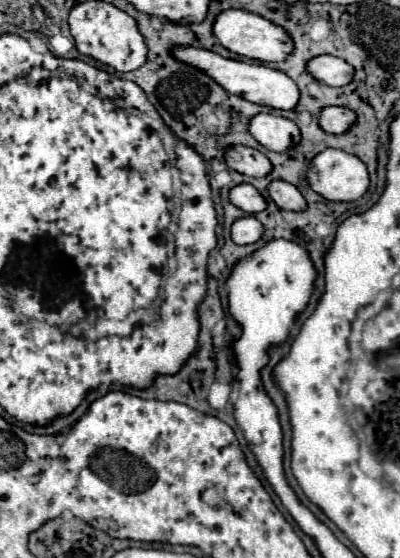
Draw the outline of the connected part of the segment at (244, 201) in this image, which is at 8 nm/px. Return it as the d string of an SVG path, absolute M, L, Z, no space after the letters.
M238 184L230 188L230 202L244 210L246 214L256 214L266 208L266 200L258 194L258 190L252 184Z

